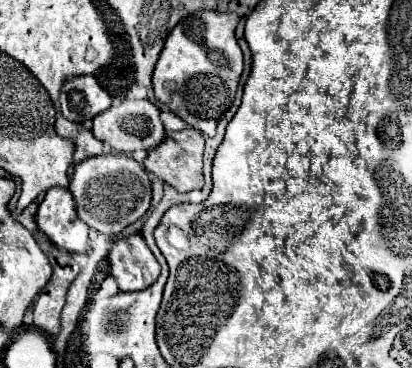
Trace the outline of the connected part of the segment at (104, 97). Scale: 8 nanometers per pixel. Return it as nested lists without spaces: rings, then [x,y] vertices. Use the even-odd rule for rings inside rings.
[[[78,76],[64,82],[60,90],[60,108],[64,118],[82,124],[84,128],[92,126],[92,118],[108,110],[112,98],[106,90],[100,88],[94,76]]]

